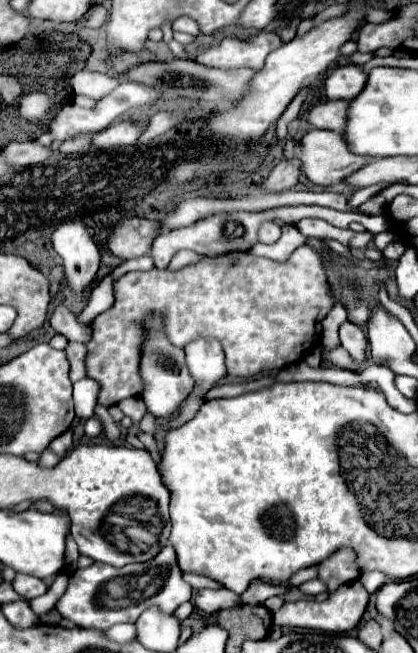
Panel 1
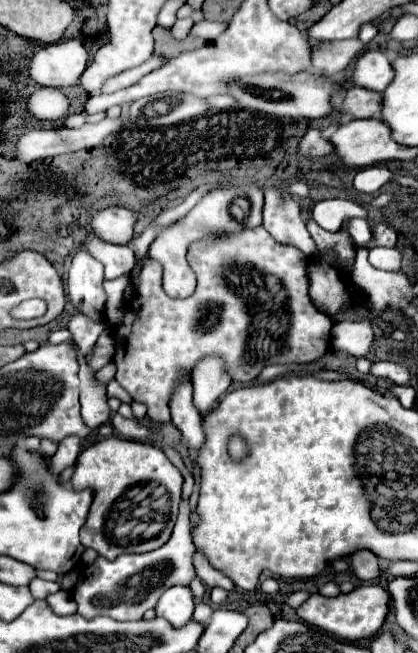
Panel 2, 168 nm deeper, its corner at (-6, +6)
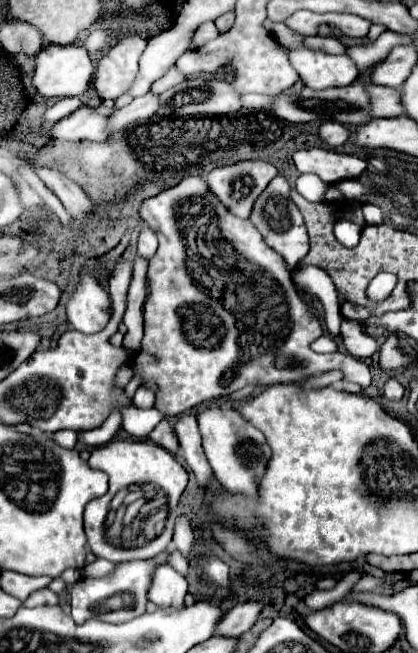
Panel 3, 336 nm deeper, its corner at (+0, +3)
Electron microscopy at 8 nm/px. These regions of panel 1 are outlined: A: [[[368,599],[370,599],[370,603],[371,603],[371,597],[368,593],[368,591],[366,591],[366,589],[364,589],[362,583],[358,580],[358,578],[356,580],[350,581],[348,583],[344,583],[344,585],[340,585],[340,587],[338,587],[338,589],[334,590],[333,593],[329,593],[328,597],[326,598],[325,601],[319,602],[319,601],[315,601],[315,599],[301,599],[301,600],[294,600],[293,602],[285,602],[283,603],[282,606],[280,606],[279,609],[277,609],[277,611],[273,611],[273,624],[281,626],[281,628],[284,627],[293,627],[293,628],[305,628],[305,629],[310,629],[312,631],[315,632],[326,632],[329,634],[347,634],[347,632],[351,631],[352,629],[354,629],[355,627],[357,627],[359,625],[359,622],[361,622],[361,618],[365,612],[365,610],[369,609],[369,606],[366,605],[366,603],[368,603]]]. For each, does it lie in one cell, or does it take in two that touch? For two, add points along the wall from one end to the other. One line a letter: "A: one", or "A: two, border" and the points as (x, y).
A: one

